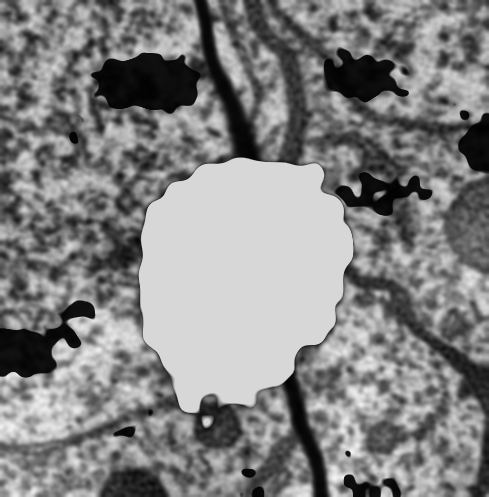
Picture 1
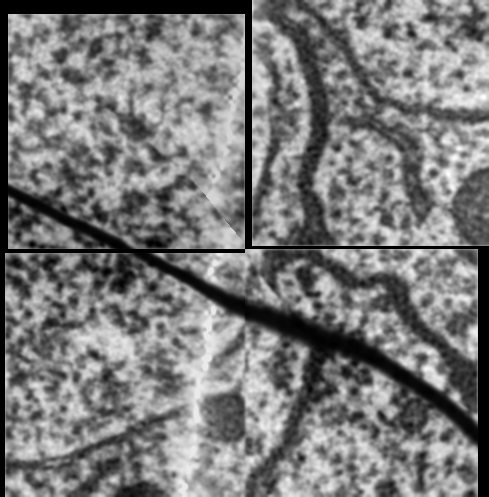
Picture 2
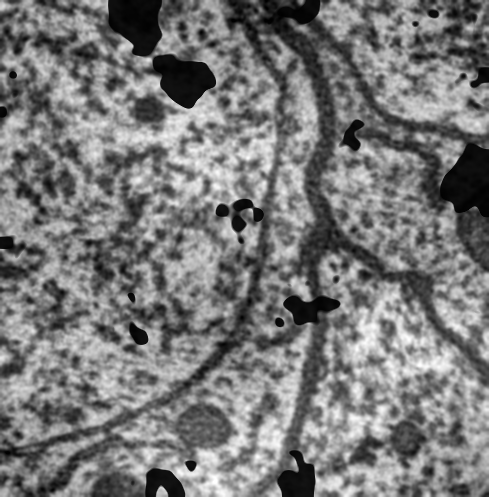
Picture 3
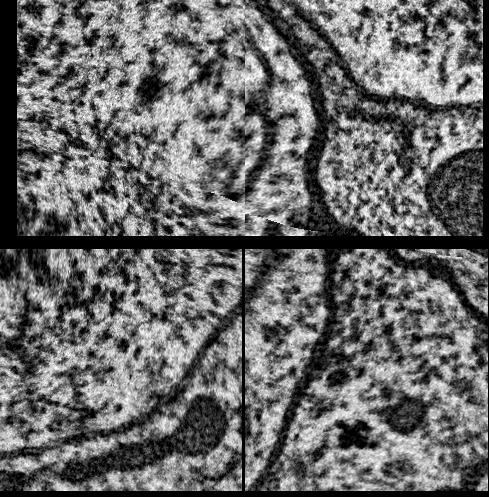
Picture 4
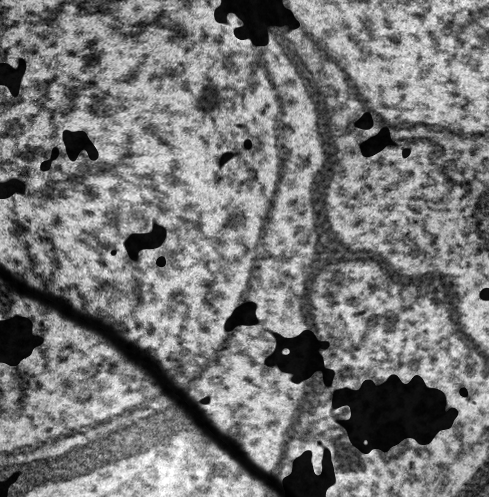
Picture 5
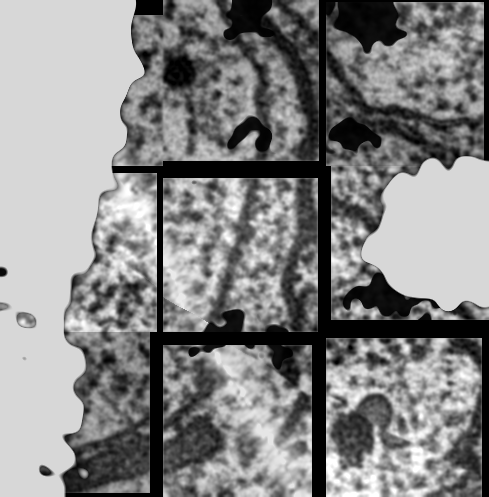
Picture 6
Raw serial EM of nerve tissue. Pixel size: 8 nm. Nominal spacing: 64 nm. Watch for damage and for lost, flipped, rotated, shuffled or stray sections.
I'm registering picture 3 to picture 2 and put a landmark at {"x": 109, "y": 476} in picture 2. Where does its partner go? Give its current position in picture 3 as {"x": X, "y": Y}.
{"x": 84, "y": 465}

